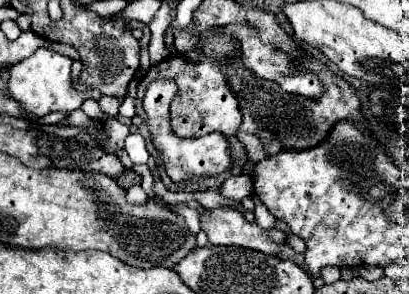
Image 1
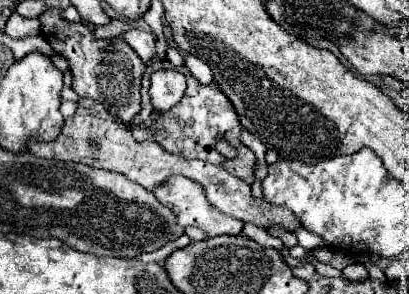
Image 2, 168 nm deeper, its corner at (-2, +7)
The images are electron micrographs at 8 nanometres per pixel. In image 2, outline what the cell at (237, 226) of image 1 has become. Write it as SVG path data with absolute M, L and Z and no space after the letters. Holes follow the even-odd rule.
M171 176L167 182L163 182L161 186L157 186L157 188L153 190L153 194L155 194L155 198L157 198L163 206L167 206L167 208L177 216L177 224L183 226L183 228L187 228L187 226L197 226L197 228L205 230L209 236L221 236L221 234L231 234L231 236L235 234L235 236L237 236L237 234L241 234L241 230L243 230L243 222L241 222L241 220L237 220L237 218L233 218L233 216L229 216L229 214L223 214L223 212L219 212L213 204L209 204L203 188L201 188L197 182L189 180L189 178Z

